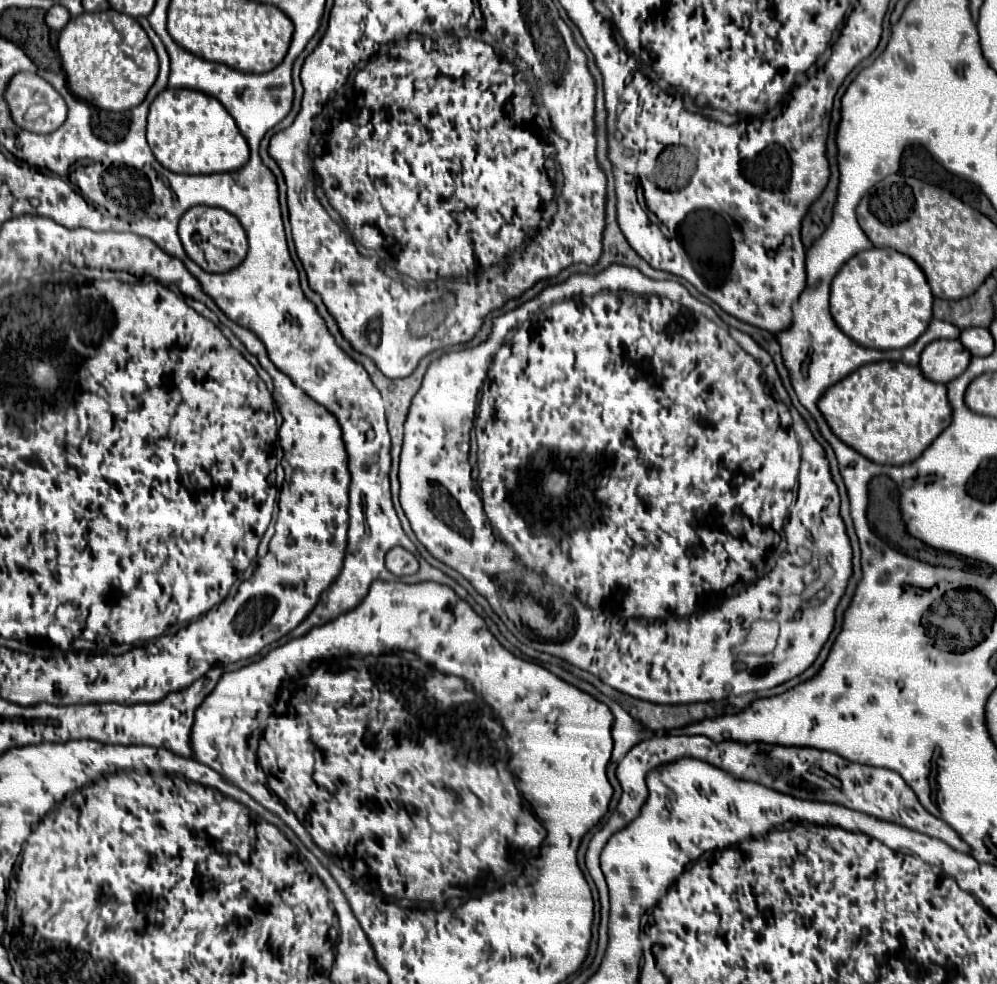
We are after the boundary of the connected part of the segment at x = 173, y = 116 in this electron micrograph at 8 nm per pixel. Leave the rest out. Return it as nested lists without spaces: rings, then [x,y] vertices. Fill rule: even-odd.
[[[165,89],[155,97],[149,109],[147,143],[155,159],[175,173],[237,171],[249,161],[249,145],[233,117],[215,97],[191,89]]]

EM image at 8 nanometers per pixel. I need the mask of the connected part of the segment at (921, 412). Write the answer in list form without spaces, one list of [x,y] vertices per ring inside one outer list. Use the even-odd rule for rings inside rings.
[[[881,361],[859,367],[833,385],[819,403],[831,431],[867,459],[883,465],[915,461],[951,423],[947,387],[923,377],[919,367],[901,361]]]

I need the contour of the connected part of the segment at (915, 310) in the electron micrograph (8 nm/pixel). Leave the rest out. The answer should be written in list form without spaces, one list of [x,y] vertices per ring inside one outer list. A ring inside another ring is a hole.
[[[873,247],[851,257],[831,283],[831,315],[837,327],[855,343],[871,349],[903,349],[925,333],[933,317],[933,293],[913,259]]]

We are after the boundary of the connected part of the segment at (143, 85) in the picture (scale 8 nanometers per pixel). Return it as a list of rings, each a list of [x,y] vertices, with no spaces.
[[[107,9],[101,13],[83,13],[71,19],[69,25],[65,25],[65,29],[61,31],[59,55],[63,61],[63,69],[67,73],[67,83],[71,93],[99,109],[113,111],[113,113],[129,111],[139,103],[143,103],[145,95],[149,93],[159,73],[159,59],[147,33],[141,29],[137,19],[125,13],[117,13],[115,9]]]

